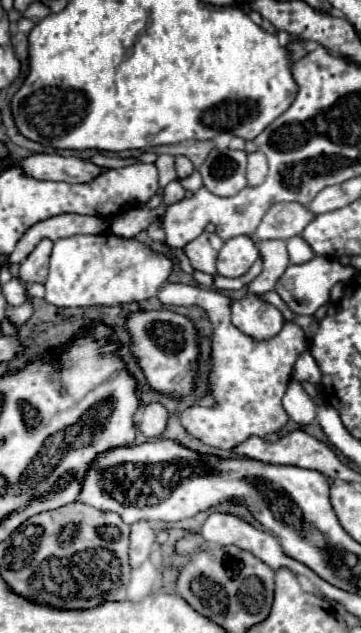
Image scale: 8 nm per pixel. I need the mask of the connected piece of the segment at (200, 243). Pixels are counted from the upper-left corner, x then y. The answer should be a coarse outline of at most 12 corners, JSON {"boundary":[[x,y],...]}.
{"boundary":[[205,231],[185,247],[193,269],[215,275],[223,239]]}

